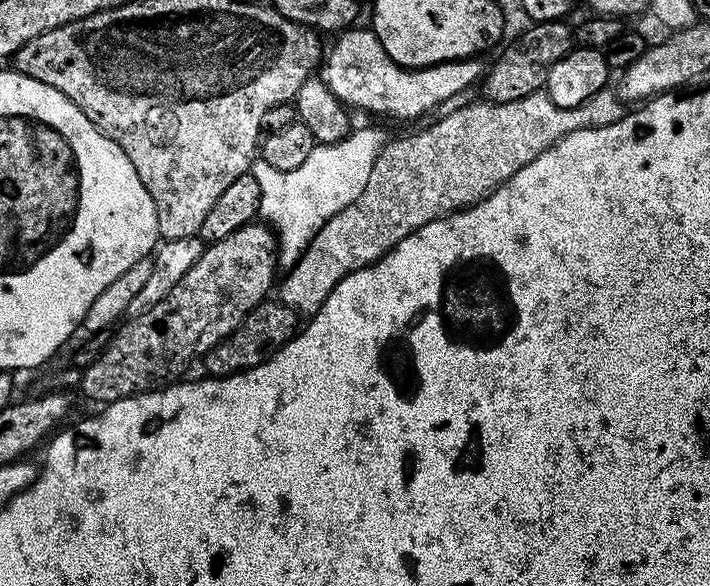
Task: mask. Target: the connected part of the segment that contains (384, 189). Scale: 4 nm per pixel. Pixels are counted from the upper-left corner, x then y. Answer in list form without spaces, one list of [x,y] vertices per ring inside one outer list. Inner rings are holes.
[[[611,87],[598,90],[598,94],[586,98],[586,102],[573,108],[558,106],[544,90],[526,98],[518,98],[518,102],[479,103],[454,109],[413,136],[404,136],[401,140],[389,139],[385,143],[374,162],[374,170],[370,170],[366,190],[362,190],[362,194],[358,194],[358,198],[354,198],[354,202],[350,202],[346,210],[338,210],[338,214],[328,219],[326,226],[322,226],[322,230],[318,230],[318,234],[314,234],[314,238],[306,246],[300,261],[287,269],[285,276],[288,277],[279,281],[278,299],[281,304],[294,309],[301,317],[310,318],[319,310],[322,302],[326,302],[330,290],[334,290],[334,286],[338,286],[342,278],[380,260],[394,246],[398,246],[402,238],[426,226],[426,222],[436,220],[439,216],[449,216],[451,212],[458,212],[469,204],[477,204],[479,200],[486,199],[498,186],[518,174],[522,166],[534,162],[538,154],[557,144],[566,134],[579,128],[613,124],[626,114],[625,105]]]

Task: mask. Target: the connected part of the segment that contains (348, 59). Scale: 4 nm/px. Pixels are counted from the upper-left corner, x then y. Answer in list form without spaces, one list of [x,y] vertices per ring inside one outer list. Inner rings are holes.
[[[360,27],[345,31],[322,64],[322,79],[329,92],[349,109],[361,108],[364,112],[393,116],[396,120],[416,120],[434,111],[439,104],[454,99],[459,92],[466,91],[486,71],[486,64],[480,58],[451,60],[429,68],[403,68],[382,50],[382,42],[378,42],[373,32]]]

